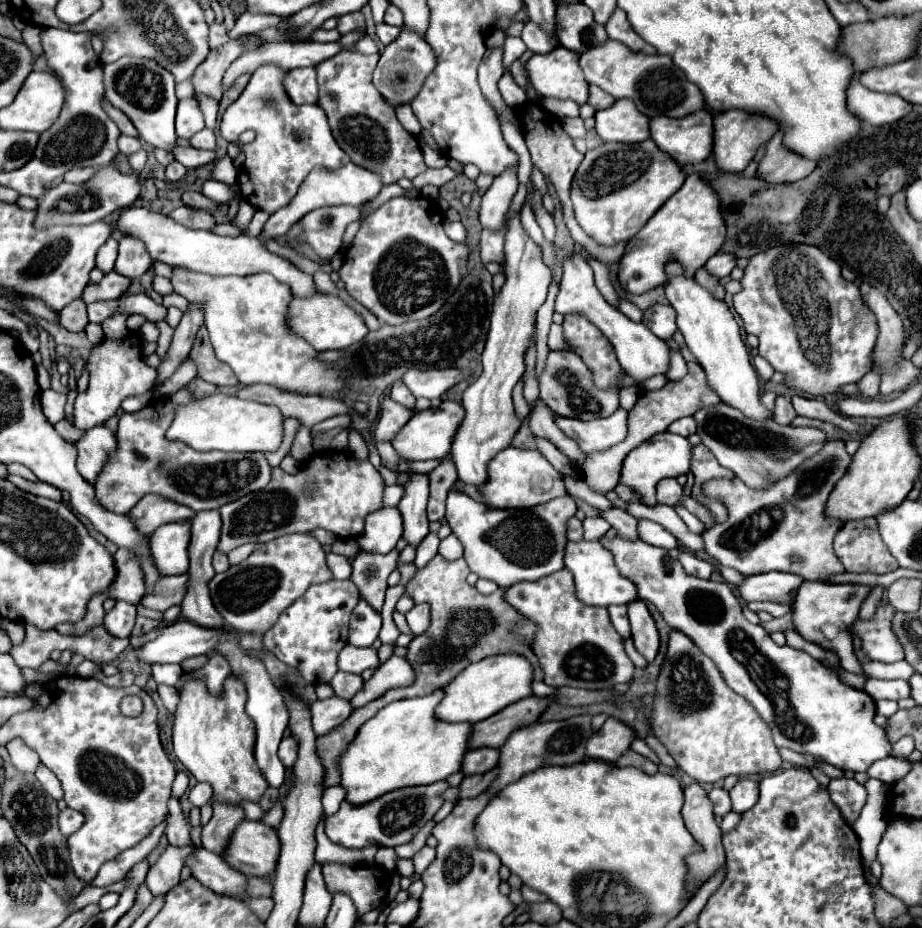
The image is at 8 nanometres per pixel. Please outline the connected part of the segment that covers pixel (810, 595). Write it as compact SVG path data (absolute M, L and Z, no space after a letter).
M804 582L798 590L798 596L794 600L792 612L794 612L794 626L800 636L804 636L810 642L816 642L824 648L834 648L840 658L840 666L848 672L864 674L860 668L858 658L852 650L852 634L850 628L854 620L858 618L858 610L866 596L872 592L872 586L864 584L830 584L830 582Z

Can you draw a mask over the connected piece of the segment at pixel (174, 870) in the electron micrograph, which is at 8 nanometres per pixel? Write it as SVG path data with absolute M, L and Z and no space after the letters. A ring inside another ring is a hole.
M192 840L186 844L186 848L174 848L174 846L166 848L166 852L148 870L148 876L146 876L146 884L154 896L170 892L170 888L174 888L180 882L184 856L188 856L194 850L196 850L196 844Z

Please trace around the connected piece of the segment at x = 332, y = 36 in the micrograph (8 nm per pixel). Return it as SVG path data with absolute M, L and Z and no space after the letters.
M323 28L315 30L310 36L311 41L320 42L320 43L335 42L338 41L340 38L341 35L337 31L337 29L324 30Z

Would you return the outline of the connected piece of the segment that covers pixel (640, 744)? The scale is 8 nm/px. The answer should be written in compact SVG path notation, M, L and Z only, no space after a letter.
M636 738L634 742L632 742L632 750L634 752L638 752L638 754L642 754L642 756L646 756L648 760L652 760L654 764L660 764L660 760L658 760L658 756L648 748L648 744L644 742L644 740L640 740L640 738Z

